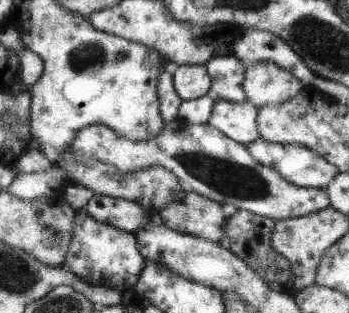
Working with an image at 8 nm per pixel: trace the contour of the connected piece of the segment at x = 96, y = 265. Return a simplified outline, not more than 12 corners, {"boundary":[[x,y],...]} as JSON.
{"boundary":[[76,211],[62,266],[125,291],[146,259],[133,234]]}

